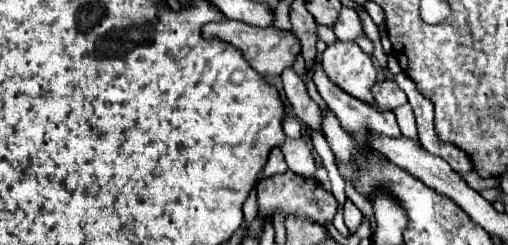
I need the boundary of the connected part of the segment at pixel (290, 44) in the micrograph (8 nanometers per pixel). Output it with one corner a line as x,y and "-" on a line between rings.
226,19
222,23
208,23
206,27
202,27
202,33
206,37
218,37
222,41
232,43
234,47
240,47
246,61
252,65
252,69
256,69
260,75
264,75
268,79
280,77
286,67
292,67
296,57
300,55
300,49
302,49
298,37
292,31
282,31
282,29
274,27
274,25
270,25
266,29
260,29
260,27
240,23
240,21

